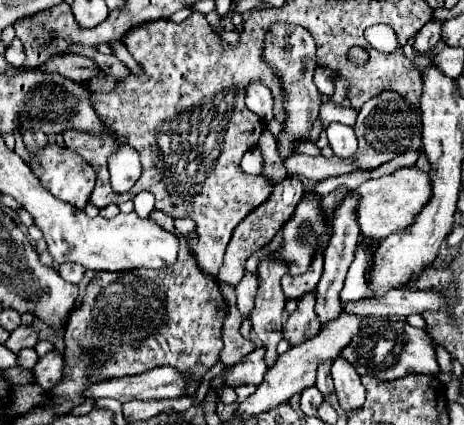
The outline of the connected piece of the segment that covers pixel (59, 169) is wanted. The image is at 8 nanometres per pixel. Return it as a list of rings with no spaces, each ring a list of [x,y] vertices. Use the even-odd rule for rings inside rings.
[[[48,144],[38,156],[30,156],[30,168],[40,178],[42,186],[48,188],[56,198],[76,206],[78,210],[84,210],[84,206],[88,204],[90,192],[94,190],[96,174],[82,156],[78,156],[68,148],[60,148],[58,144]]]

